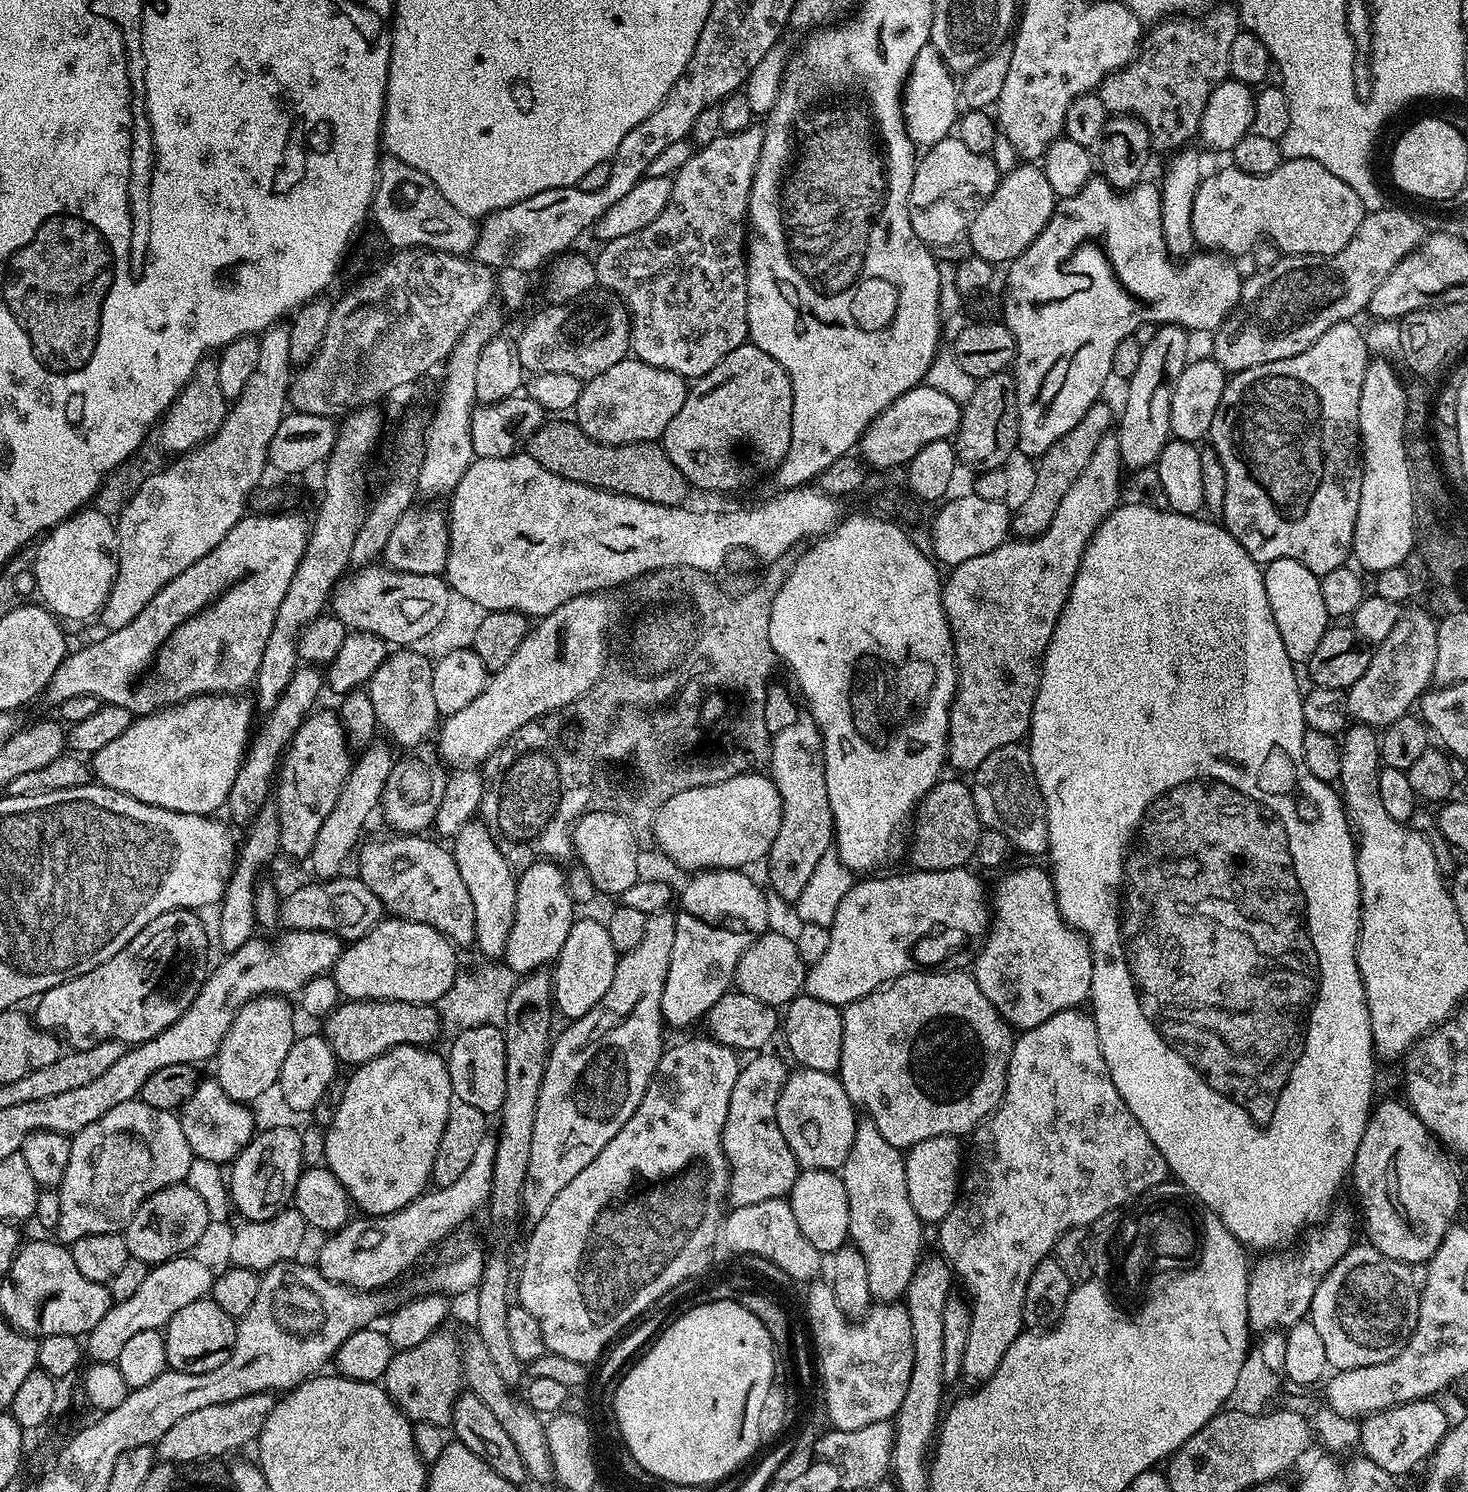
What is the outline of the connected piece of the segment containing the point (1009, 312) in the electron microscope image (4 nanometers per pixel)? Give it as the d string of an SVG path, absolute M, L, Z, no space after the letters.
M1093 178L1078 194L1063 197L1058 204L1058 214L1050 218L1050 222L1030 242L1030 246L1018 259L1011 261L1007 265L1008 289L1002 292L1004 301L1003 323L1007 324L1010 331L1014 334L1016 343L1016 358L1014 361L1014 375L1016 378L1016 405L1018 406L1018 418L1020 419L1020 439L1018 441L1019 451L1025 452L1028 456L1039 458L1054 446L1060 438L1070 434L1078 422L1082 422L1082 414L1090 410L1101 399L1103 383L1108 375L1112 374L1112 363L1114 362L1114 350L1118 342L1122 342L1126 337L1139 333L1139 328L1143 324L1155 325L1157 322L1167 322L1169 324L1179 324L1185 330L1196 332L1215 333L1217 328L1221 328L1228 320L1228 317L1237 311L1241 303L1240 289L1242 287L1242 275L1235 268L1233 261L1227 255L1215 250L1207 254L1193 254L1183 262L1177 262L1168 255L1168 247L1162 234L1162 218L1160 217L1160 189L1154 183L1141 182L1135 188L1121 194L1113 188L1107 180L1103 178Z

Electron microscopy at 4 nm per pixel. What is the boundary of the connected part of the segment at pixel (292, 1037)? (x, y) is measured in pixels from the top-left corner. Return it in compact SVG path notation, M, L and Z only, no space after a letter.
M280 994L255 996L240 1007L230 1030L226 1030L226 1038L222 1038L222 1046L214 1057L214 1078L239 1104L251 1105L259 1094L280 1079L282 1062L286 1062L290 1046L298 1038L296 1020L287 1003L291 1004Z

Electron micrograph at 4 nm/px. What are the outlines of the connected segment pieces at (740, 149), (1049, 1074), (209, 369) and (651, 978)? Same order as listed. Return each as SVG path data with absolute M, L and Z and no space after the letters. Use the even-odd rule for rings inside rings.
M751 126L741 130L741 132L722 134L718 138L714 138L714 142L709 144L699 145L693 151L689 161L675 172L672 180L672 197L666 206L666 210L662 210L662 214L658 214L658 218L654 218L654 222L650 222L650 226L646 226L634 234L626 234L622 238L607 241L601 247L604 249L597 256L594 256L597 285L601 289L613 292L628 307L628 319L632 321L630 352L635 359L646 362L650 366L658 366L662 370L670 370L674 374L695 382L710 370L714 370L714 366L718 366L718 362L722 362L722 358L726 358L726 354L730 354L730 350L734 350L748 340L748 319L746 318L746 302L748 301L748 261L746 259L748 196L752 193L752 179L756 173L763 141L763 127Z
M1069 1010L1067 1012L1059 1012L1050 1018L1046 1018L1046 1022L1042 1022L1036 1028L1025 1028L1015 1037L1012 1053L1010 1054L1010 1062L1008 1063L1008 1077L1006 1078L1006 1086L1004 1087L1004 1097L1000 1099L1000 1105L997 1106L995 1112L971 1133L970 1141L972 1140L972 1161L967 1161L966 1171L962 1176L962 1187L959 1189L956 1204L948 1211L946 1219L940 1221L938 1231L940 1231L940 1249L939 1255L947 1260L948 1267L952 1269L955 1279L964 1283L963 1291L966 1293L967 1299L970 1301L972 1309L972 1325L970 1326L970 1334L966 1338L966 1354L964 1355L964 1370L963 1375L969 1376L975 1382L983 1382L988 1380L994 1374L994 1370L998 1370L998 1362L1002 1362L1002 1358L1006 1354L1006 1350L1010 1350L1010 1342L1014 1342L1014 1338L1018 1338L1024 1328L1024 1299L1026 1298L1026 1282L1030 1282L1030 1274L1034 1274L1034 1266L1038 1266L1038 1262L1049 1259L1050 1253L1055 1249L1058 1238L1063 1232L1068 1232L1072 1228L1084 1228L1096 1223L1098 1218L1102 1218L1110 1210L1121 1208L1126 1203L1131 1203L1137 1196L1142 1196L1156 1190L1156 1187L1163 1182L1164 1179L1169 1179L1170 1173L1166 1162L1162 1158L1162 1154L1158 1150L1158 1146L1154 1146L1154 1142L1150 1142L1150 1134L1146 1134L1146 1130L1142 1130L1142 1126L1138 1122L1138 1118L1134 1118L1134 1114L1130 1114L1130 1106L1126 1106L1126 1102L1122 1098L1122 1094L1118 1094L1118 1086L1114 1086L1114 1078L1110 1078L1110 1070L1106 1066L1106 1062L1102 1058L1102 1046L1098 1038L1098 1030L1096 1024L1092 1021L1091 1015L1084 1010Z
M205 358L194 370L173 404L168 407L158 424L160 440L158 444L165 453L183 454L193 452L198 445L206 443L217 430L230 411L229 401L224 399L222 386L218 386L218 366L216 360ZM168 451L168 452L167 452Z
M665 910L651 913L646 922L646 934L642 934L642 942L638 942L638 946L632 952L623 953L623 955L617 959L616 969L614 970L614 982L610 982L610 990L606 990L602 1002L598 1002L598 1006L591 1008L582 1018L571 1021L571 1023L567 1025L568 1029L566 1029L561 1036L559 1033L559 1035L553 1039L548 1049L548 1061L546 1062L546 1070L542 1078L542 1086L538 1090L538 1106L534 1114L534 1138L530 1138L530 1166L528 1167L528 1177L522 1186L522 1198L520 1199L523 1219L528 1219L528 1222L540 1220L546 1214L550 1202L554 1202L554 1198L558 1198L558 1193L560 1193L574 1177L582 1174L582 1170L586 1170L586 1166L590 1166L590 1162L594 1162L594 1158L598 1158L598 1154L602 1154L606 1142L610 1142L610 1138L614 1138L614 1134L618 1134L618 1130L622 1130L622 1126L626 1126L626 1122L634 1114L634 1110L638 1110L638 1106L650 1086L652 1076L656 1072L660 1055L666 1051L666 1043L664 1044L666 1025L664 1016L660 1011L662 1010L662 994L666 990L666 974L670 970L670 958L674 954L675 933L675 911Z

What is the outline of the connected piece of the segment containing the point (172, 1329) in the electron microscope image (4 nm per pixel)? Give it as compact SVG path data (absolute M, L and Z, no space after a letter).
M211 1298L190 1302L190 1306L182 1306L182 1310L178 1310L178 1314L174 1314L174 1318L170 1318L170 1322L163 1329L169 1369L186 1374L206 1374L210 1370L218 1370L218 1366L222 1366L222 1362L226 1362L226 1358L230 1358L234 1350L236 1325L234 1317L226 1314L226 1310L222 1310L222 1306L218 1306Z

